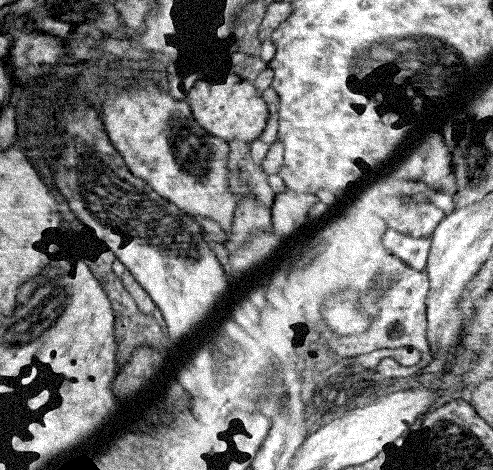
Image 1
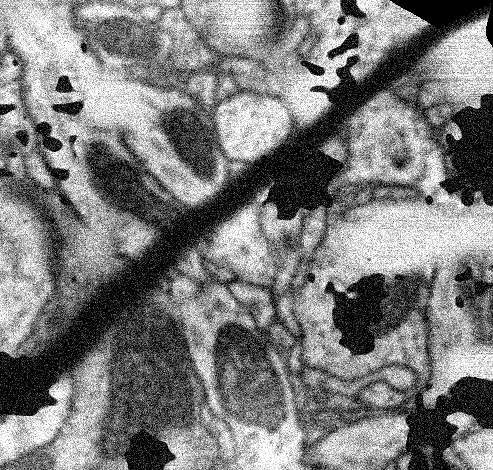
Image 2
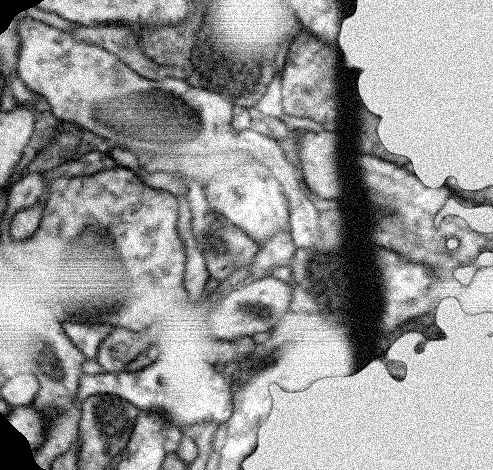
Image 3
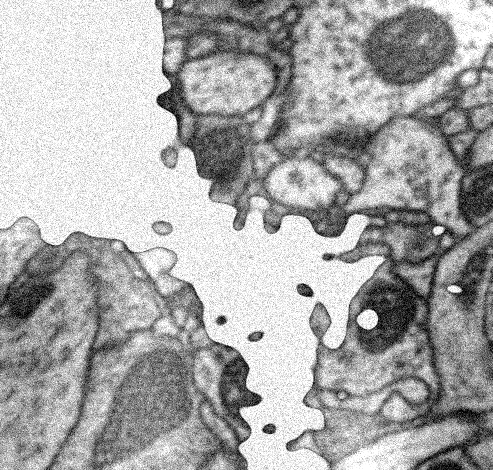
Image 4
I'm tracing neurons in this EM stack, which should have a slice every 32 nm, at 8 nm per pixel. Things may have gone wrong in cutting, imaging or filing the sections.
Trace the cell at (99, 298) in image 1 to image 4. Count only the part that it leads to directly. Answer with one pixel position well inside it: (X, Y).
(20, 376)

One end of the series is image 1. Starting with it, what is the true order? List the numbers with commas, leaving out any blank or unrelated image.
1, 4, 2, 3

